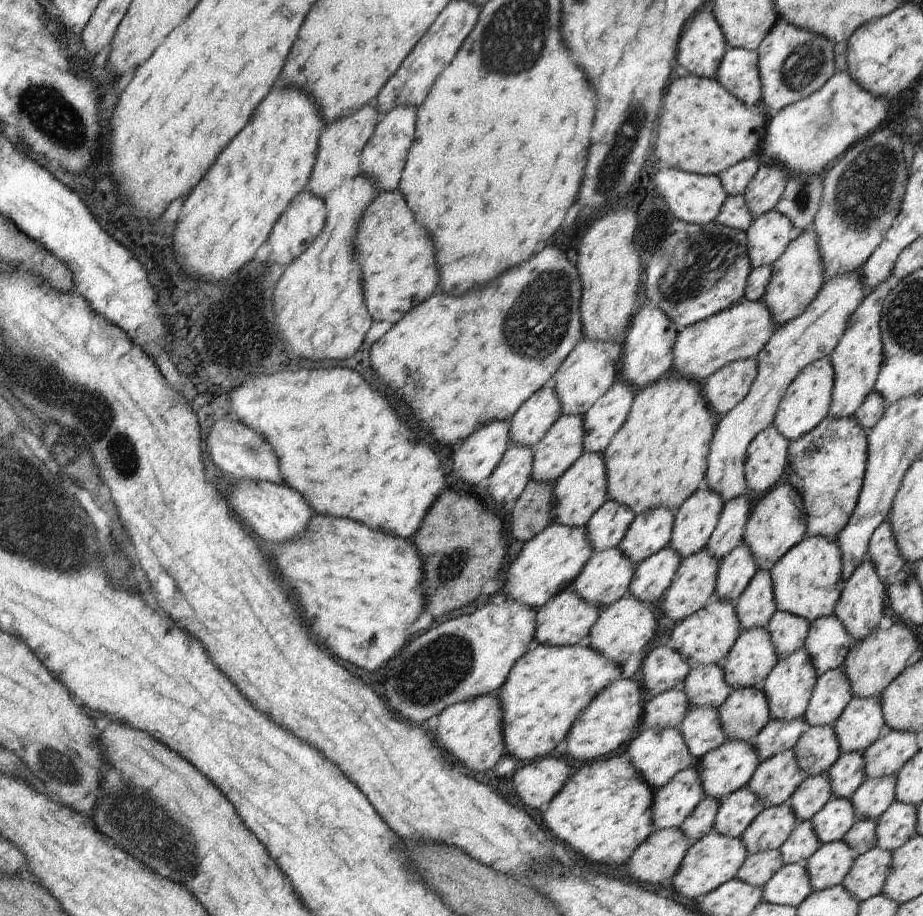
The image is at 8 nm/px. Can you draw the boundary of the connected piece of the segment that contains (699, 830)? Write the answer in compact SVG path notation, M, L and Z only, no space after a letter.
M704 797L696 808L684 819L679 829L690 842L700 840L713 831L713 822L718 810L719 800Z

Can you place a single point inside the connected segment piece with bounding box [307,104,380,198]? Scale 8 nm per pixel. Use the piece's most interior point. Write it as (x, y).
(341, 142)

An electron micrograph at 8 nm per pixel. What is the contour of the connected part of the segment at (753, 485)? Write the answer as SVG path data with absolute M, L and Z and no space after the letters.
M773 425L759 432L748 445L745 479L750 491L766 492L785 478L790 441Z

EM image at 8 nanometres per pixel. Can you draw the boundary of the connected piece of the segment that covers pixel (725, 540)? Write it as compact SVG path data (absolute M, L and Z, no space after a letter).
M747 496L736 497L723 504L716 528L705 549L718 561L743 544L743 534L749 519Z

